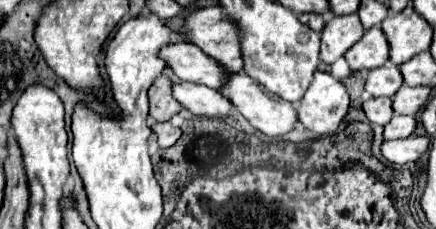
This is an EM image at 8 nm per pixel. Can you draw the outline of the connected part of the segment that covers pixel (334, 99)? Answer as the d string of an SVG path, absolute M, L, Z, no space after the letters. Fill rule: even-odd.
M316 71L308 93L302 97L298 117L304 127L316 135L334 133L350 109L346 85L326 71Z

